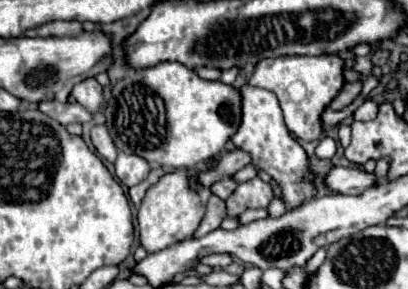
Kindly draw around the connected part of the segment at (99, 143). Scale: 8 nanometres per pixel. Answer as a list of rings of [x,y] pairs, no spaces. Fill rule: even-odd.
[[[95,125],[91,129],[91,143],[95,145],[95,149],[99,151],[99,155],[103,155],[107,161],[115,161],[117,157],[117,149],[115,149],[115,143],[109,135],[109,129],[107,125]]]

